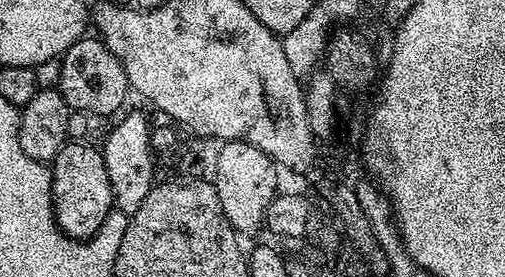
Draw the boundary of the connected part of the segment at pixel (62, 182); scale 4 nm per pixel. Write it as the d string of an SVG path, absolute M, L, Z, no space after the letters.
M68 140L57 152L51 168L51 202L55 206L55 222L70 238L90 240L104 229L103 221L113 210L109 172L102 149L89 142Z

